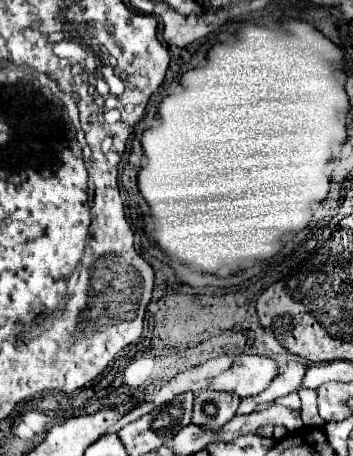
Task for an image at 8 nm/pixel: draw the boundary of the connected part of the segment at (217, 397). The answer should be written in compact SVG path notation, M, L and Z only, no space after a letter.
M214 390L198 392L194 398L192 422L198 426L218 430L228 420L232 420L234 412L238 410L238 404L240 396L234 392L214 392Z

